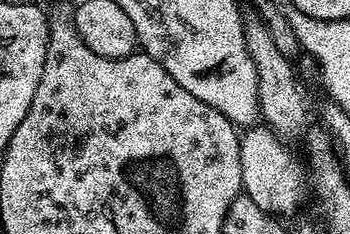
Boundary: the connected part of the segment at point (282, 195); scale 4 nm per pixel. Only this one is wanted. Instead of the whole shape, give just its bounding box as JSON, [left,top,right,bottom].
[240,124,306,216]

